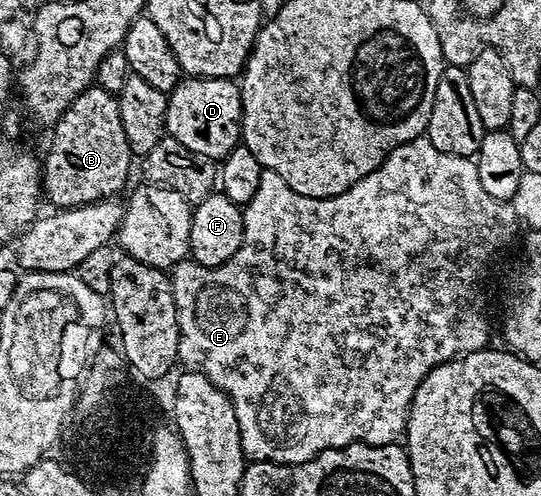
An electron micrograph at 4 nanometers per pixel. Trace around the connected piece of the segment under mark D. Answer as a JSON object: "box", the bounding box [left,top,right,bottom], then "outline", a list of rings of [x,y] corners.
{"box":[166,76,242,162],"outline":[[[224,76],[183,78],[168,94],[166,135],[184,142],[188,150],[204,154],[216,162],[240,143],[242,134],[242,90]]]}

